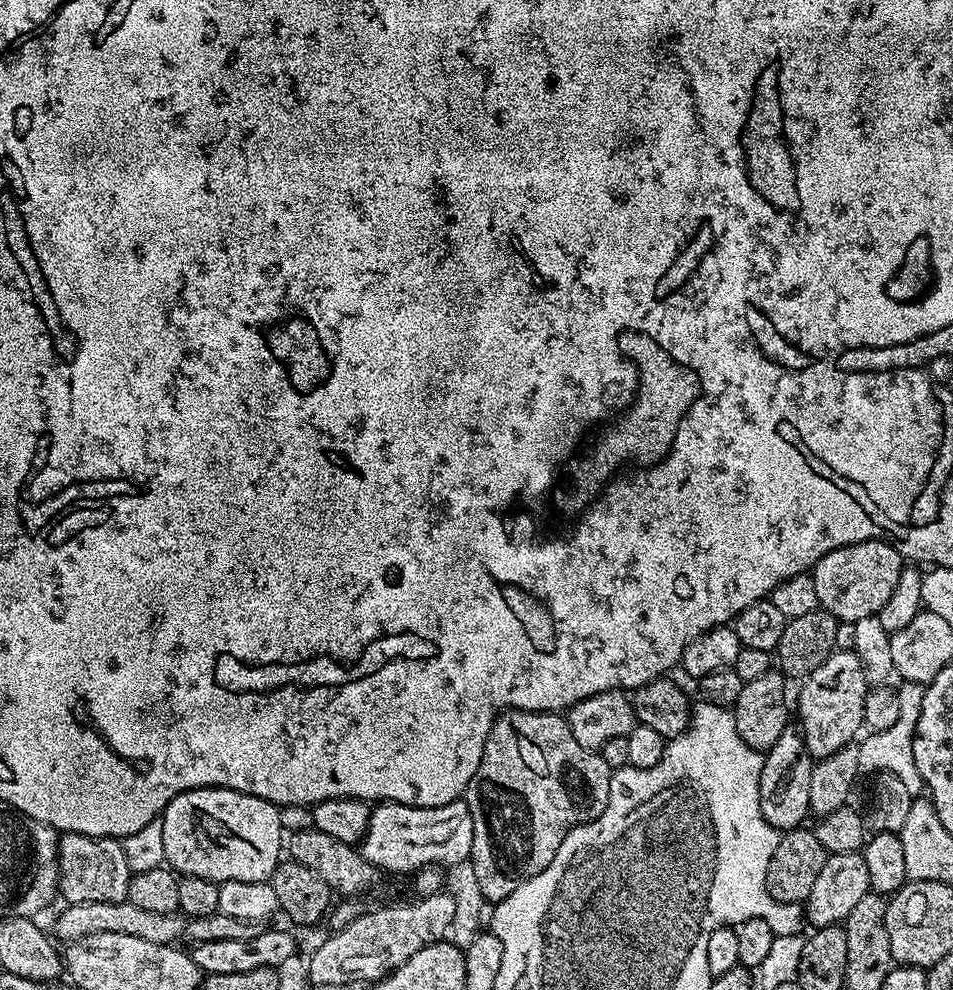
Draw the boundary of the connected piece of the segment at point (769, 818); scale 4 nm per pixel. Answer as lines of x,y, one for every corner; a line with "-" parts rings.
786,730
770,746
764,756
764,765
760,775
758,786
758,798
762,818
770,827
783,834
792,831
793,828
801,827
804,819
810,816
810,774
812,773
813,757
808,755
804,738
799,731

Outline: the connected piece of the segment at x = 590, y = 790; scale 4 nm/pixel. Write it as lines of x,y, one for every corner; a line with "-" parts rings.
519,710
499,713
484,743
478,770
474,778
470,778
466,789
470,818
474,818
470,865
472,876
480,887
480,896
485,901
502,901
514,894
522,882
542,874
542,870
554,862
554,854
558,854
558,846
562,846
568,831
579,824
597,820
606,810
613,771
613,768
606,766
599,752
578,746
563,715

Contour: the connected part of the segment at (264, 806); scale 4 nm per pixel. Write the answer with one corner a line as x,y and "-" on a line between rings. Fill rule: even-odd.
191,788
178,794
162,813
162,847
167,867
180,876
206,878
219,885
271,881
276,865
281,863
282,841
286,836
280,829
280,812
281,809
268,800
229,788

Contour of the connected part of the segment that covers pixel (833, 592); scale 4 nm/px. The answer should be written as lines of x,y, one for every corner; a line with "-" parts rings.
863,540
857,544
847,544
838,550
830,550
810,570
814,591
818,594
818,602
823,611
828,612
839,623
856,624
862,618
879,616
882,606
890,602
890,594
894,594
894,586
898,586
898,578
904,572
906,561
900,555
900,549
887,540

